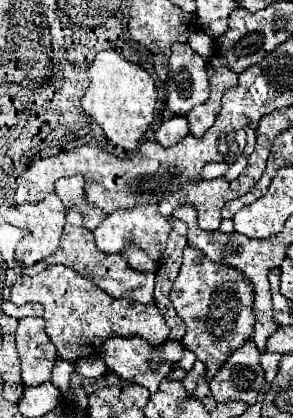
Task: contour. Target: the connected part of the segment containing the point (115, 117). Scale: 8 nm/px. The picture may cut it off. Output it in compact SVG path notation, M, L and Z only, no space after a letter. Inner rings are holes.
M113 49L97 53L95 61L89 65L89 87L81 97L81 107L95 117L107 139L127 151L137 149L139 139L149 129L155 117L157 89L153 77L135 63L125 61Z

